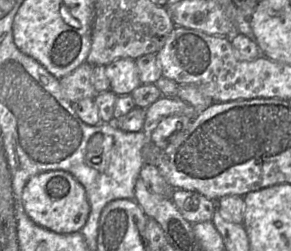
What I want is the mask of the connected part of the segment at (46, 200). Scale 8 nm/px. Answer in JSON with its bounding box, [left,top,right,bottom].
[22,170,90,234]

